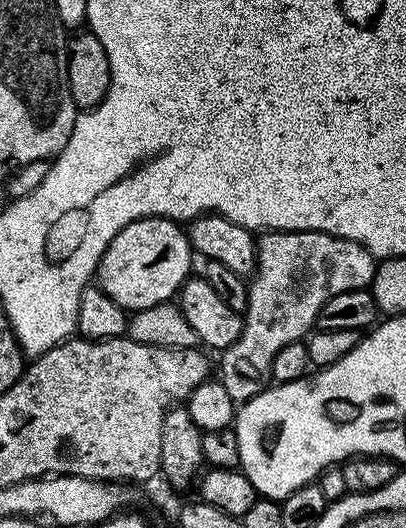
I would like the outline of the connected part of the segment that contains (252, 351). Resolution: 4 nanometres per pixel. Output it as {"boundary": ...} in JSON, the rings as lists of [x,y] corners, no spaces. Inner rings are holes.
{"boundary":[[[263,231],[255,244],[255,273],[249,279],[241,337],[237,337],[237,341],[233,341],[233,345],[229,345],[218,356],[218,381],[225,385],[225,390],[236,405],[249,402],[267,388],[272,382],[273,357],[277,357],[285,345],[306,340],[312,334],[321,313],[321,305],[325,305],[329,297],[370,288],[376,266],[375,256],[370,255],[361,243],[351,239],[342,239],[324,231]]]}

